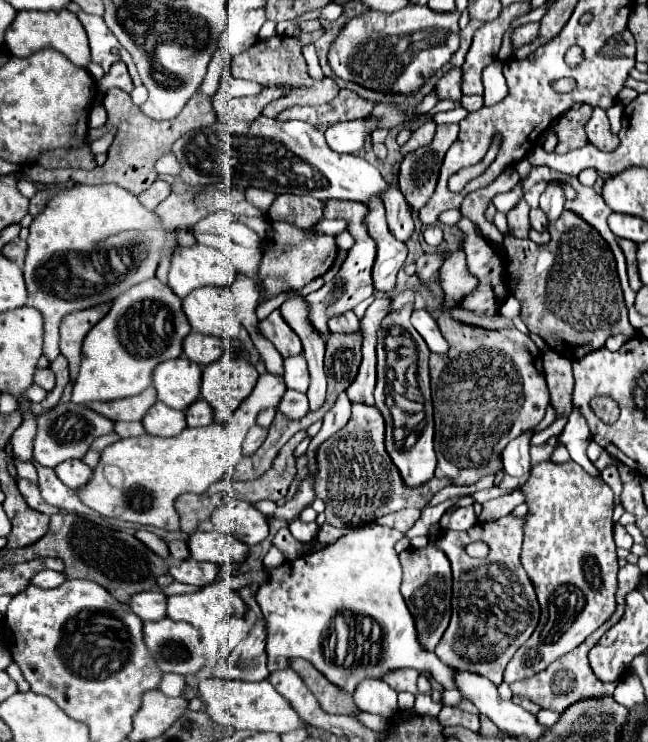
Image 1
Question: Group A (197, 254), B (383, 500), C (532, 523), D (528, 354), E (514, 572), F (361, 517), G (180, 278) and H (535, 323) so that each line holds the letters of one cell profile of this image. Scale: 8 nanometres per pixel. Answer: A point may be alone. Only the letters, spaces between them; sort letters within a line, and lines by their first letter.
A G
B F
C
D
E
H

